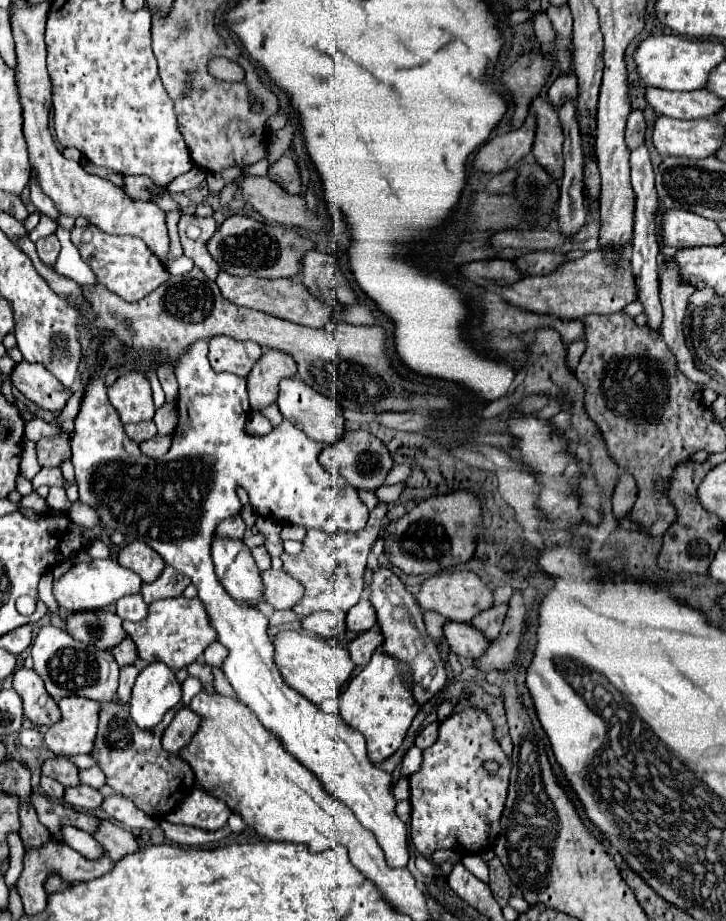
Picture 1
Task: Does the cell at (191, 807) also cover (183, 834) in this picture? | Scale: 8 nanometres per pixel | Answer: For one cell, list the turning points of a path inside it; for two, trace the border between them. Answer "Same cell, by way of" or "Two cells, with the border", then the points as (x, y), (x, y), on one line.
Two cells, with the border (166, 818), (167, 821), (174, 824), (192, 825), (193, 827), (212, 832), (220, 831), (223, 827), (228, 826)

